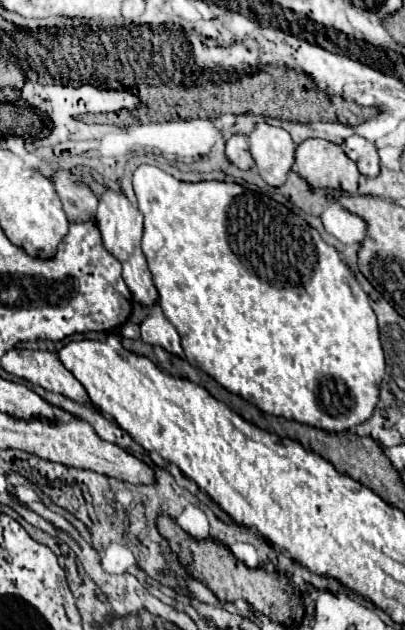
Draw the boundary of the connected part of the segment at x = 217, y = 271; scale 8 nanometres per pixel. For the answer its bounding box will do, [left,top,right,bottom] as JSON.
[133,165,385,431]

